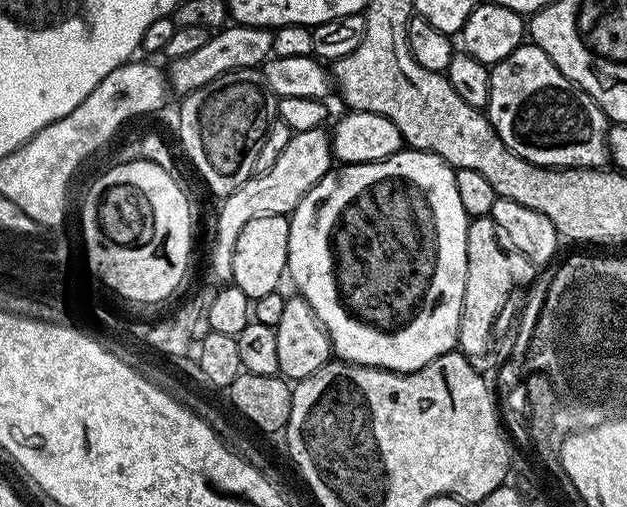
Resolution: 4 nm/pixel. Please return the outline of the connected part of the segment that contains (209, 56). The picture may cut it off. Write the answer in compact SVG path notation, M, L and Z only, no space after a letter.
M228 25L216 30L201 49L189 53L189 57L170 60L169 83L182 93L190 93L209 85L209 81L220 79L227 71L233 71L241 67L258 68L267 62L273 55L274 30L266 27L245 27L242 25Z

